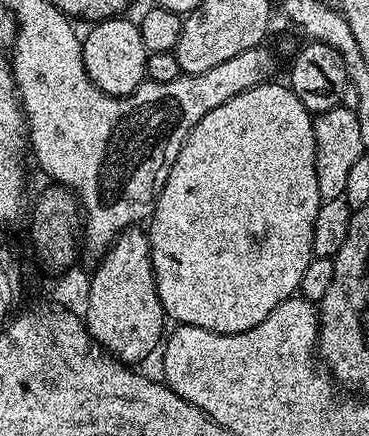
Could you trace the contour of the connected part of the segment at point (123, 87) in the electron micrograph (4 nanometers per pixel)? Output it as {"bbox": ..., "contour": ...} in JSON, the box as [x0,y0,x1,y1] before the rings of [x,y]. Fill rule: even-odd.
{"bbox":[81,18,149,96],"contour":[[[126,18],[99,20],[92,25],[89,33],[84,33],[81,49],[83,66],[89,75],[89,81],[106,96],[130,96],[146,83],[145,63],[149,53],[143,46],[141,29]]]}

